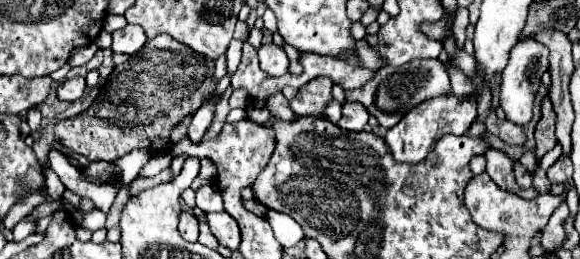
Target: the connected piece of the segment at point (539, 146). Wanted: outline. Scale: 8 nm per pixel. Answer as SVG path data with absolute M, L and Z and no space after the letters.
M546 95L542 99L542 117L536 125L536 163L554 149L556 145L556 135L554 135L554 123L556 123L556 115L554 115L554 107L550 103L550 97Z

